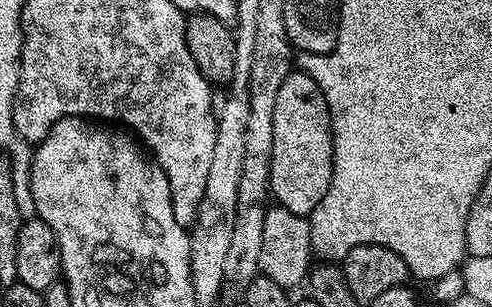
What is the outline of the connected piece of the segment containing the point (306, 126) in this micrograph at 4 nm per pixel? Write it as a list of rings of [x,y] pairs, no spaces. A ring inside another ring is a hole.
[[[292,72],[284,80],[276,96],[276,108],[272,115],[272,168],[270,169],[270,193],[277,205],[288,208],[288,212],[308,216],[324,200],[328,184],[332,184],[334,171],[334,137],[330,127],[330,109],[320,92],[320,84],[312,76]]]

